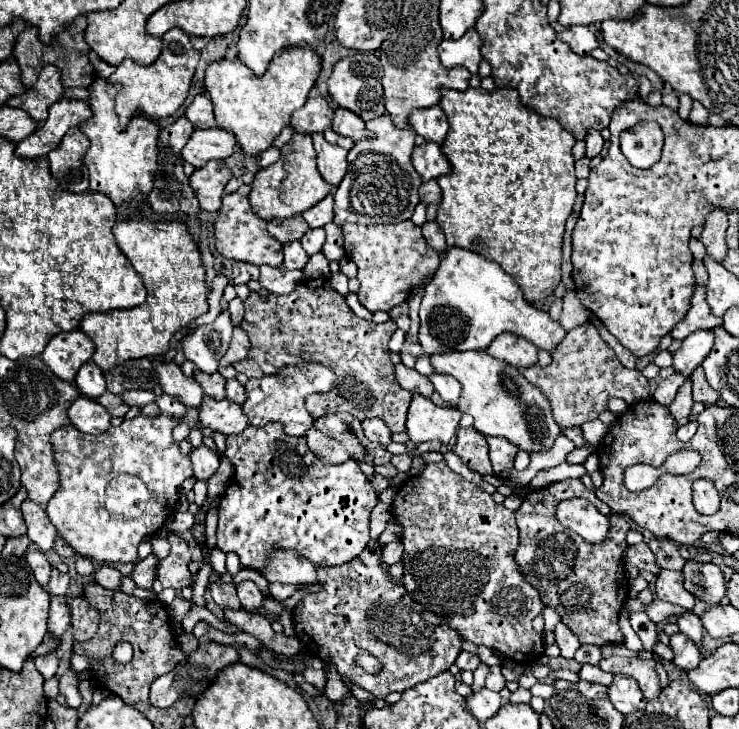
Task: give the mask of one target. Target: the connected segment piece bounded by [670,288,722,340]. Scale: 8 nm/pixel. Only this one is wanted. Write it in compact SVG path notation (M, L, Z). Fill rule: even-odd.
M696 288L688 314L670 332L672 338L684 340L688 334L692 334L698 328L716 328L716 326L722 324L722 318L716 318L710 312L710 306L708 306L704 296L706 296L706 288Z

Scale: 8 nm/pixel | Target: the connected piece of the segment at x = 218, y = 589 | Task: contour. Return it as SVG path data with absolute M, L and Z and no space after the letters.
M216 582L216 584L210 584L210 590L214 592L214 594L212 594L212 596L214 596L214 602L216 602L220 608L234 608L234 610L240 610L240 608L242 608L234 584Z

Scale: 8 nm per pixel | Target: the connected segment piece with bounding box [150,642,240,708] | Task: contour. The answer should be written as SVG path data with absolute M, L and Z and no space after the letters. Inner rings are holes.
M206 642L206 644L200 644L198 650L186 658L186 662L178 664L172 672L156 678L152 682L152 692L150 692L150 702L158 708L168 708L172 706L174 702L182 700L184 696L192 696L192 698L198 698L206 692L206 688L210 688L210 684L216 680L216 676L222 672L222 668L226 666L232 666L240 660L240 654L234 646L224 646L224 644L218 644L218 642Z

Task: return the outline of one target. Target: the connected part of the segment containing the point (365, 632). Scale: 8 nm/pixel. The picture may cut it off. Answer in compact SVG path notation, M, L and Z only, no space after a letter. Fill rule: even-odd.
M370 540L366 548L350 562L318 568L318 580L320 584L326 584L326 588L318 594L302 598L292 610L296 636L308 654L320 658L326 664L332 664L342 678L364 688L374 698L384 700L390 692L404 692L420 682L430 680L432 676L438 676L438 672L448 670L462 652L462 638L458 636L458 632L442 624L436 614L426 612L408 596L408 592L402 588L402 582L394 580L388 574L388 566L380 562L380 544L376 540ZM362 652L378 658L378 662L382 664L382 670L378 674L368 674L362 666L356 664L356 656Z

